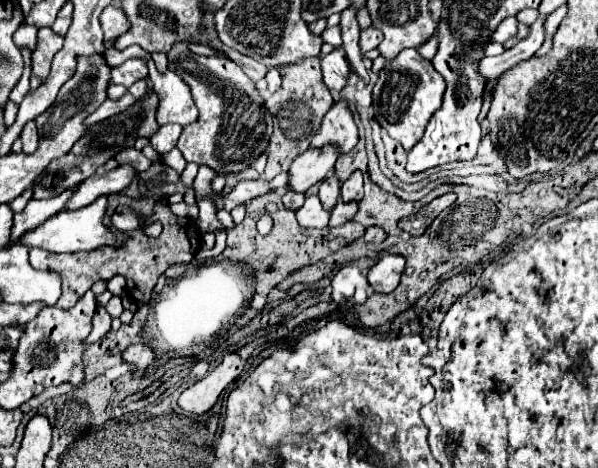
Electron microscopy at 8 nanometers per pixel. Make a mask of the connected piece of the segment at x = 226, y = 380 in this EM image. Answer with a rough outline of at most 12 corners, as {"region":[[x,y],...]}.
{"region":[[231,352],[179,396],[187,412],[209,412],[237,380],[243,360]]}

